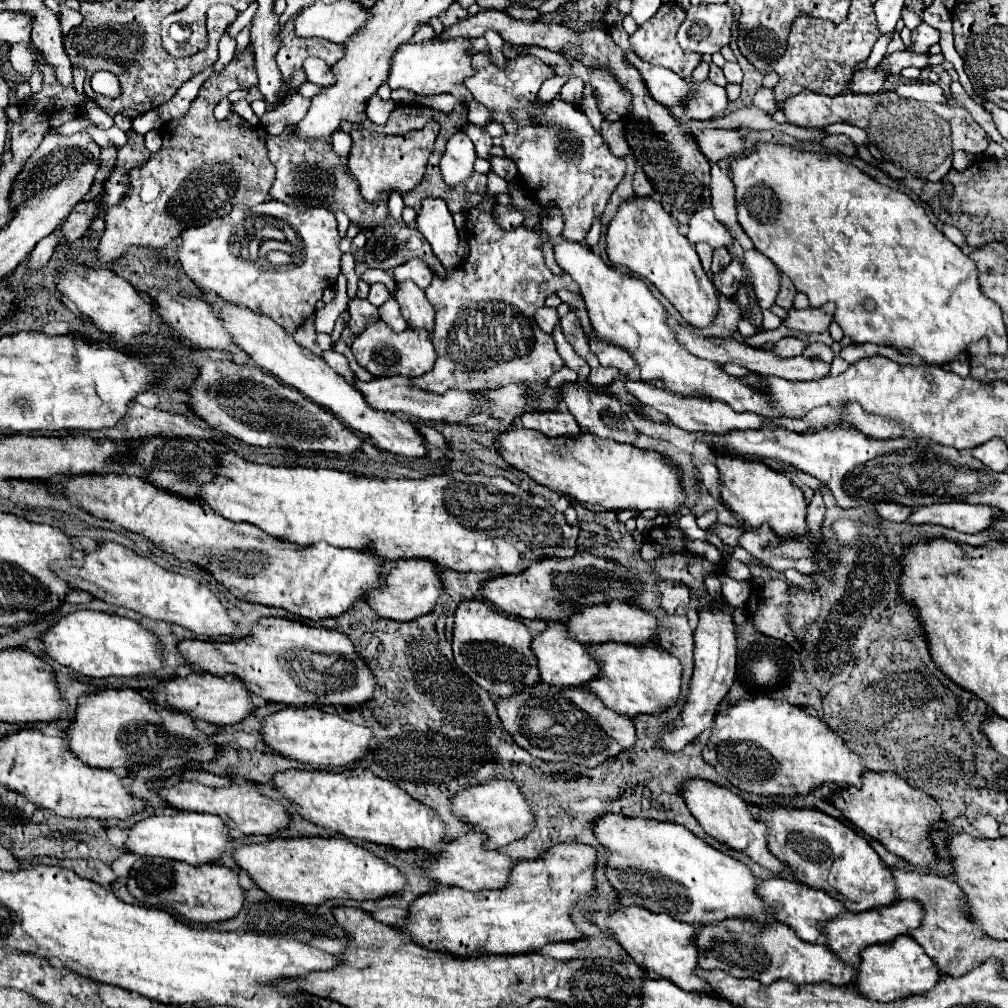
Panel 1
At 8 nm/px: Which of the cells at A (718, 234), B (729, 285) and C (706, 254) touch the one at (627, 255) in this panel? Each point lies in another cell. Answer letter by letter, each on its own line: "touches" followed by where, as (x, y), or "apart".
A: touches (687, 239)
B: touches (715, 287)
C: touches (699, 258)

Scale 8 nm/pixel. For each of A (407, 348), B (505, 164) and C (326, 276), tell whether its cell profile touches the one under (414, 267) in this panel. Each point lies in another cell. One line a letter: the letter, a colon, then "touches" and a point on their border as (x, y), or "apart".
A: apart
B: apart
C: apart

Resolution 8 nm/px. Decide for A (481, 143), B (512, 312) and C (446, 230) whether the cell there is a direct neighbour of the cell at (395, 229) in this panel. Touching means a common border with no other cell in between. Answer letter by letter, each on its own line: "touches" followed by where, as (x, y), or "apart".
A: apart
B: touches (442, 277)
C: touches (424, 237)

